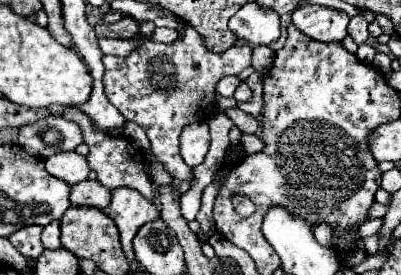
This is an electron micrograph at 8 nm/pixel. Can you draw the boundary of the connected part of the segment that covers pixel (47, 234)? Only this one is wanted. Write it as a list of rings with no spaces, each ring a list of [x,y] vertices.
[[[53,221],[47,227],[43,227],[43,247],[45,249],[61,249],[59,241],[59,223]]]

